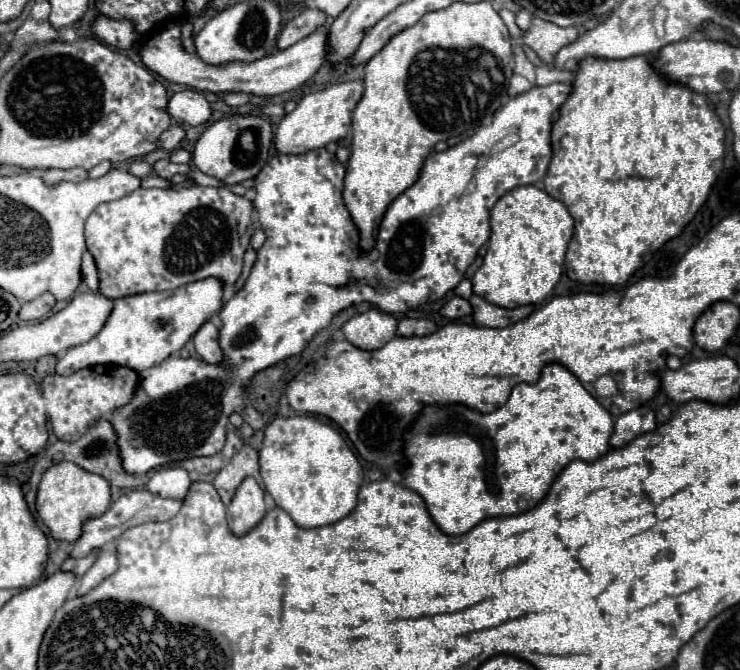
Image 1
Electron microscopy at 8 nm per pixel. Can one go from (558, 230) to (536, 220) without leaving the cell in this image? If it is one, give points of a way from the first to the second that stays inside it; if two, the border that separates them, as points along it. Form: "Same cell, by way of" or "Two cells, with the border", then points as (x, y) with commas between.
Same cell, by way of (556, 231)

